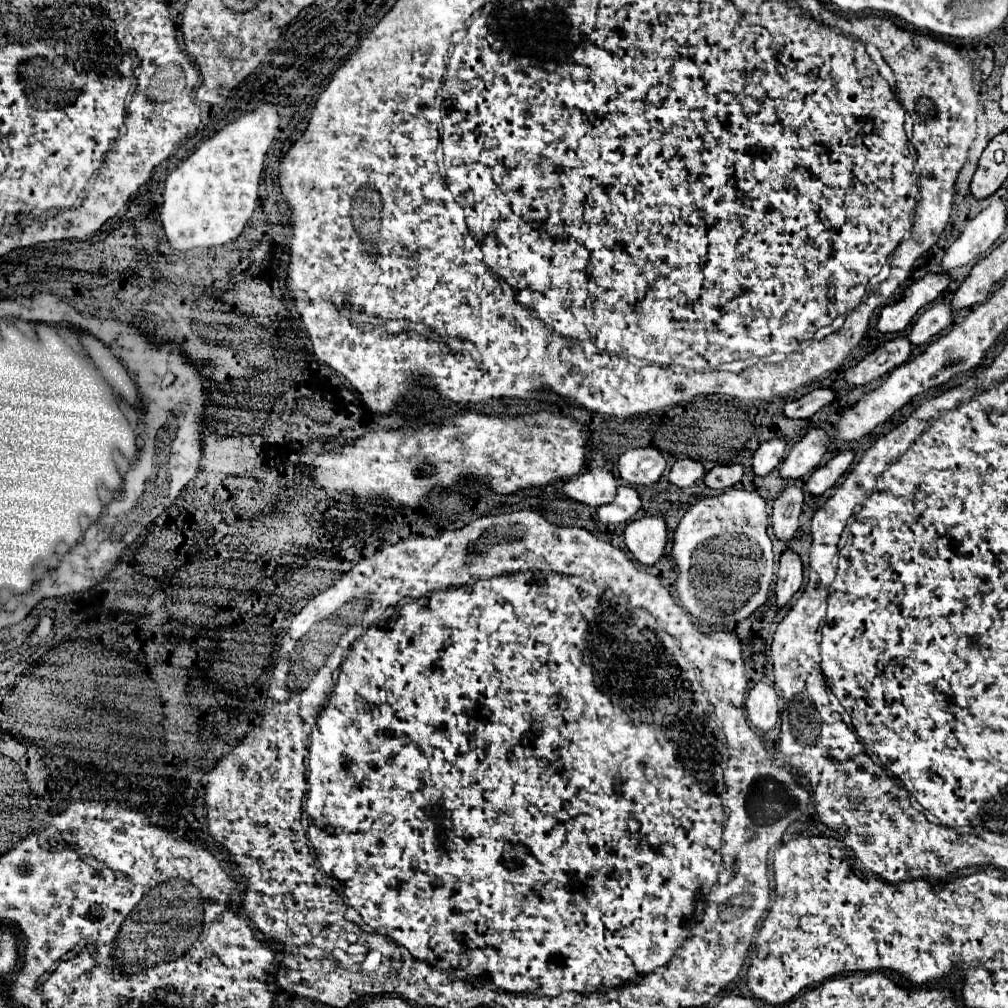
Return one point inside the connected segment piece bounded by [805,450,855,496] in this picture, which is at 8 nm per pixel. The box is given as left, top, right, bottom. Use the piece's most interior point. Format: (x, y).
(824, 477)

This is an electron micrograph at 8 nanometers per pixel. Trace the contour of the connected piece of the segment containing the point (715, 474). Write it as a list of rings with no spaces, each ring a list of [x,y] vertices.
[[[727,464],[727,466],[715,466],[707,472],[705,484],[713,490],[725,490],[735,486],[745,472],[743,464]]]

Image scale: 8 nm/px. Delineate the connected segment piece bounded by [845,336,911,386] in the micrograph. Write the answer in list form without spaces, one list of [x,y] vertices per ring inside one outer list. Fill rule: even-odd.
[[[897,336],[893,340],[887,340],[871,354],[867,354],[857,366],[849,368],[845,372],[845,380],[851,386],[869,384],[871,380],[877,380],[883,374],[901,366],[909,358],[909,354],[911,354],[911,342],[907,336]]]

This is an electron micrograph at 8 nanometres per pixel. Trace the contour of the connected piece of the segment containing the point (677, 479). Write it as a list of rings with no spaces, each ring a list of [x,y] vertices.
[[[691,458],[675,460],[675,464],[669,470],[669,482],[675,484],[675,486],[681,486],[681,488],[695,484],[703,476],[705,476],[703,464],[697,462],[697,460],[691,460]]]

